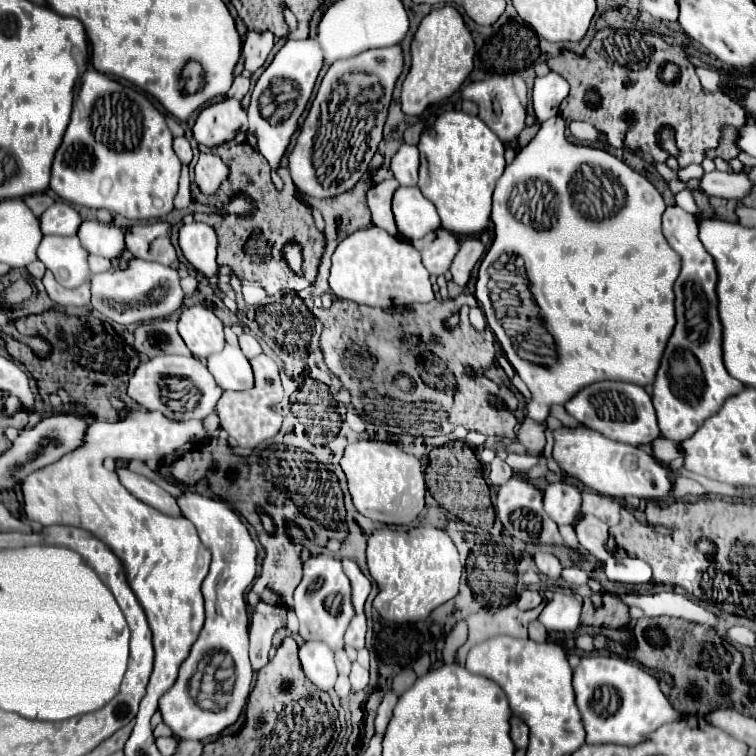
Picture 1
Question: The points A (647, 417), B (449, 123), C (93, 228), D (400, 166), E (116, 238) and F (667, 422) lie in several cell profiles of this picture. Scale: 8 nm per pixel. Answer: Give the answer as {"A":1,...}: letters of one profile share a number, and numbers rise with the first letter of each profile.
{"A":1,"B":2,"C":3,"D":4,"E":3,"F":5}

